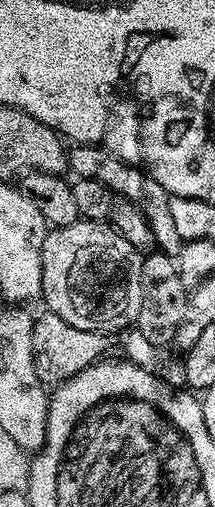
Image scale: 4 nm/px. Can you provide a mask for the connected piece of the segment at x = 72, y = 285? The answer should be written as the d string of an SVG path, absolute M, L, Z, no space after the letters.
M79 218L72 226L64 226L63 228L51 227L47 231L44 238L44 246L42 247L42 295L41 299L46 300L45 307L49 311L55 312L60 318L64 318L64 322L68 322L68 326L76 326L76 330L92 330L93 332L104 332L107 334L115 334L114 332L122 332L126 327L137 325L138 315L140 314L140 302L142 301L142 262L143 253L137 252L136 249L128 242L124 242L124 238L115 228L111 228L109 223L101 220L84 220Z

